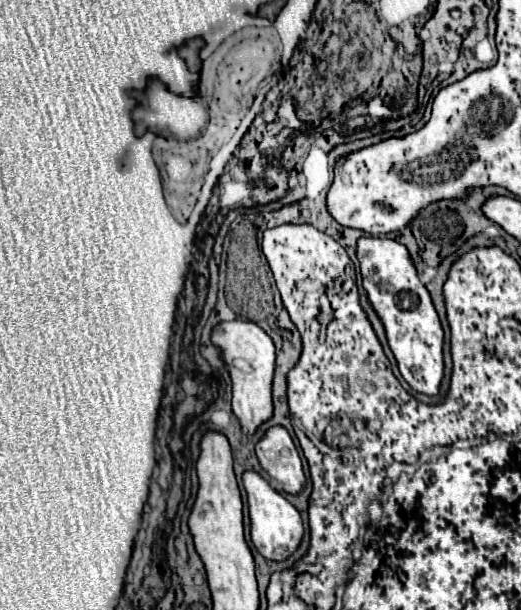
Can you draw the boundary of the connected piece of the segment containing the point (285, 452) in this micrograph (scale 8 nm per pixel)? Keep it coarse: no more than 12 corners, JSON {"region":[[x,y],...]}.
{"region":[[273,425],[255,445],[261,467],[299,493],[305,473],[285,427]]}

